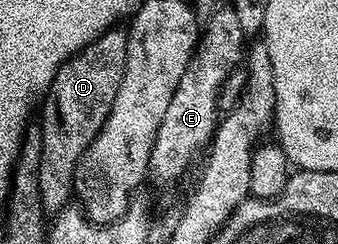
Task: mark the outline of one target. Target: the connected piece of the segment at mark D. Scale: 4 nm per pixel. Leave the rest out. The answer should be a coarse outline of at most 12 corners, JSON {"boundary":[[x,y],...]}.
{"boundary":[[103,32],[42,97],[38,194],[69,207],[118,94],[128,33]]}

